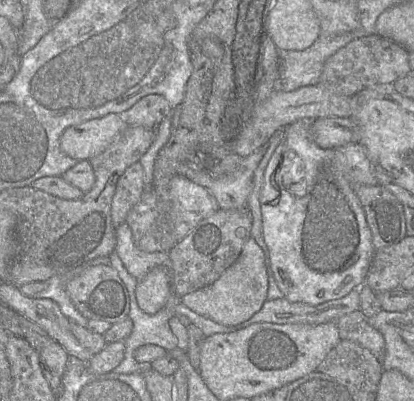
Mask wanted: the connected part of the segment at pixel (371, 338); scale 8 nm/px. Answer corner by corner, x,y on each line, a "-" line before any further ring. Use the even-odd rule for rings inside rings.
358,310
342,316
335,324
340,339
353,341
368,349
382,363
385,353
384,338
367,320

